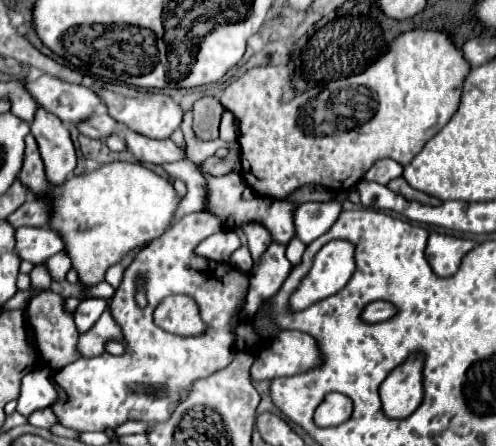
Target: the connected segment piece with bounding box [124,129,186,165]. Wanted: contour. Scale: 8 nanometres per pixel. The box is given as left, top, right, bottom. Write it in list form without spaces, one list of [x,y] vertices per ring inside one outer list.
[[[124,129],[124,135],[126,135],[128,151],[130,151],[130,153],[134,153],[134,155],[136,155],[136,159],[138,159],[138,161],[142,161],[142,163],[164,165],[164,163],[182,161],[182,159],[186,157],[184,147],[176,145],[172,139],[156,141],[156,139],[144,137],[144,135],[134,133],[134,131],[128,131],[128,129]]]

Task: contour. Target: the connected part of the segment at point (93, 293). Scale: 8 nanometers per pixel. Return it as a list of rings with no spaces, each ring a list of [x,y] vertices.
[[[102,281],[97,285],[88,286],[86,289],[86,294],[90,298],[111,298],[115,294],[115,289],[108,284],[106,281]]]

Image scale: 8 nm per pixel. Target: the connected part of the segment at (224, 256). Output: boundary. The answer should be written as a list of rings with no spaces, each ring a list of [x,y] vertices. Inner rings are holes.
[[[220,231],[216,235],[210,235],[208,239],[204,239],[198,247],[196,247],[196,253],[198,255],[204,255],[208,259],[214,259],[214,261],[228,261],[230,255],[240,247],[240,239],[234,231]]]

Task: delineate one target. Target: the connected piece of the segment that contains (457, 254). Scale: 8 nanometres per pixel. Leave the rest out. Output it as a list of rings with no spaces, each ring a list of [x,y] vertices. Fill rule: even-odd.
[[[430,233],[428,245],[426,245],[426,259],[438,277],[450,277],[456,273],[462,257],[472,247],[474,247],[474,241],[470,239]]]

